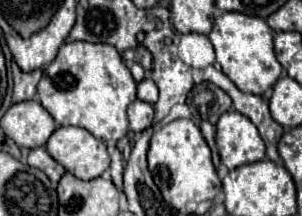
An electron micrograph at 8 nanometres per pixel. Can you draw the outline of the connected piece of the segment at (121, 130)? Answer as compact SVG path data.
M73 41L63 43L55 61L45 67L37 85L39 101L59 125L83 127L97 139L115 139L127 135L127 105L137 99L135 79L113 45Z

